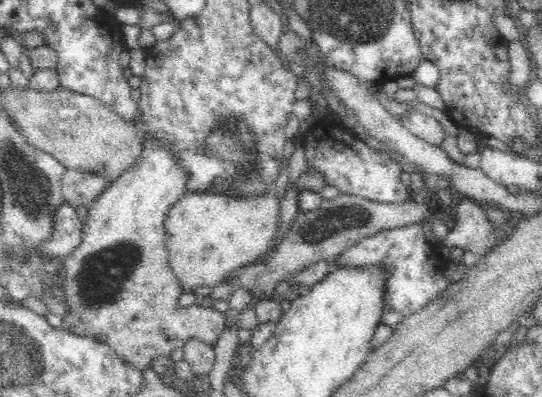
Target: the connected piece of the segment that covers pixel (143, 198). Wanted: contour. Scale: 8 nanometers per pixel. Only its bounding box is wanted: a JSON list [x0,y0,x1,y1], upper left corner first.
[59,140,229,370]

